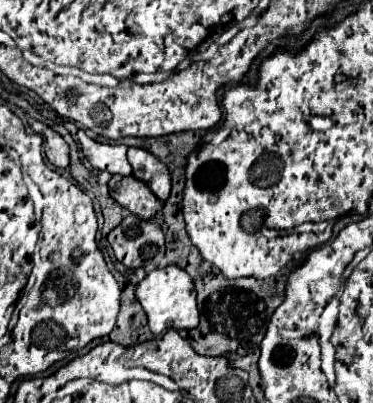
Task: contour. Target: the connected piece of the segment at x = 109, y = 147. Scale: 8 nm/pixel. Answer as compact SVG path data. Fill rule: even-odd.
M85 131L77 133L81 147L83 147L83 155L87 157L87 161L99 169L99 171L109 171L111 175L131 175L131 165L127 161L127 147L119 145L119 143L99 143L93 141Z

